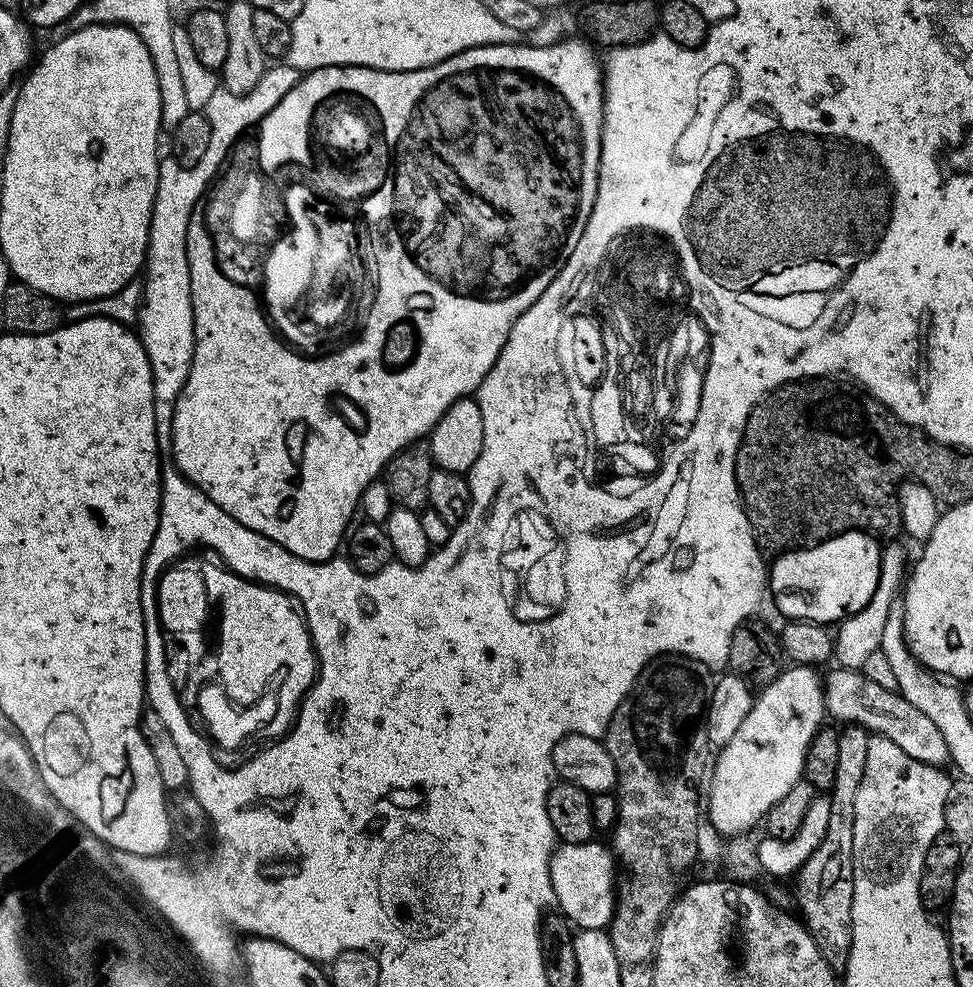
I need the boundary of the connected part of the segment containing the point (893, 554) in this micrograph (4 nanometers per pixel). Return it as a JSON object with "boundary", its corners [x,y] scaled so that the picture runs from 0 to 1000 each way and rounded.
{"boundary":[[[912,548],[905,556],[902,594],[899,595],[894,610],[886,618],[872,624],[860,633],[861,638],[858,639],[856,649],[856,664],[858,670],[866,677],[887,678],[894,665],[904,659],[909,633],[917,614],[920,613],[933,578],[931,555],[923,548]]]}

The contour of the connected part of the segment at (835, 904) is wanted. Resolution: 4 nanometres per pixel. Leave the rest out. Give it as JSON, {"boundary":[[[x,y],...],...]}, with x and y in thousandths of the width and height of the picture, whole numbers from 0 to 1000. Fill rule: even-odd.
{"boundary":[[[883,734],[864,737],[861,742],[861,780],[857,780],[857,796],[853,803],[853,837],[849,837],[849,849],[832,865],[832,869],[816,889],[818,916],[822,919],[824,935],[837,950],[841,963],[856,982],[866,982],[872,975],[872,964],[876,957],[876,915],[878,894],[876,893],[876,842],[878,841],[878,809],[890,782],[890,760],[894,743]],[[863,867],[863,892],[854,892],[851,882]]]}

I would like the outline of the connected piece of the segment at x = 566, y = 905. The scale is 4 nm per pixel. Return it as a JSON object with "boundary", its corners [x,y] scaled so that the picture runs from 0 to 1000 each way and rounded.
{"boundary":[[[609,849],[602,855],[577,854],[570,860],[565,869],[565,898],[569,902],[570,917],[575,925],[593,941],[615,941],[620,943],[628,937],[629,928],[633,921],[635,911],[635,891],[633,892],[633,879],[635,872],[628,860],[622,854],[616,855],[616,850]]]}

